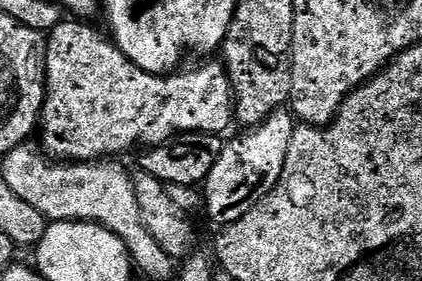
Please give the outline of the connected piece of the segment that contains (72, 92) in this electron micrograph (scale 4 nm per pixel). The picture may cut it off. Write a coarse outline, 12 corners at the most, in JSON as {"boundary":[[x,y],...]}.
{"boundary":[[47,31],[39,145],[112,160],[234,126],[223,61],[151,74]]}

